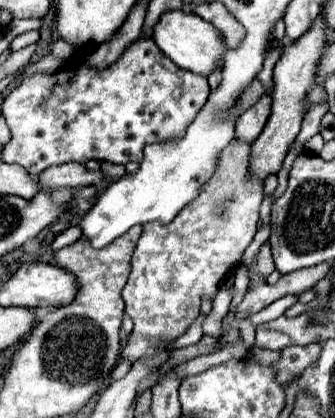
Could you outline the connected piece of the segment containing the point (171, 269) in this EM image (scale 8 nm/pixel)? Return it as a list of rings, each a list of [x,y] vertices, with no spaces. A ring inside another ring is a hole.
[[[232,140],[218,156],[216,170],[208,182],[202,184],[200,194],[180,210],[180,214],[168,222],[144,224],[144,232],[132,256],[132,274],[122,290],[126,302],[126,314],[134,322],[128,344],[122,350],[122,358],[132,364],[144,356],[156,354],[168,342],[182,336],[188,326],[198,318],[202,298],[214,298],[226,276],[232,276],[240,264],[240,258],[256,234],[256,224],[260,220],[260,204],[264,198],[264,182],[250,176],[250,144]]]

